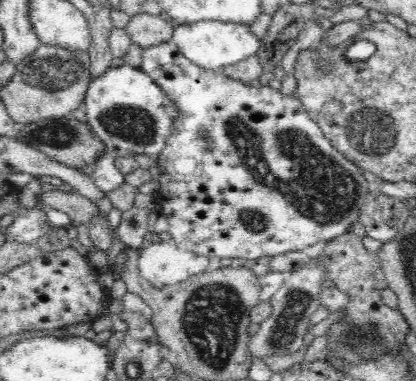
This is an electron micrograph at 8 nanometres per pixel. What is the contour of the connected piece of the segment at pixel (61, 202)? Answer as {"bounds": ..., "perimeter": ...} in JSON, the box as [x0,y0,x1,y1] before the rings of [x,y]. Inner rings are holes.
{"bounds":[39,189,99,224],"perimeter":[[[58,189],[42,192],[39,196],[43,205],[67,213],[76,224],[89,223],[99,214],[98,206],[76,191],[64,192]]]}

